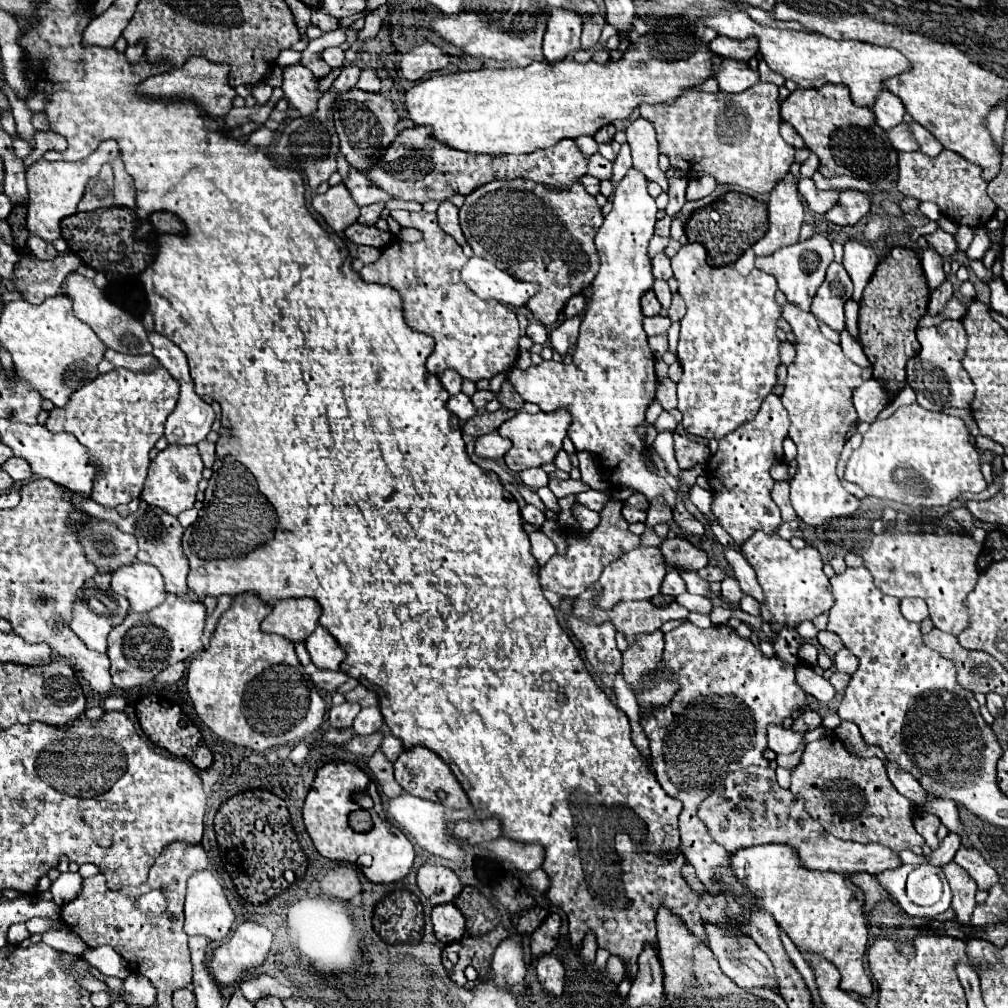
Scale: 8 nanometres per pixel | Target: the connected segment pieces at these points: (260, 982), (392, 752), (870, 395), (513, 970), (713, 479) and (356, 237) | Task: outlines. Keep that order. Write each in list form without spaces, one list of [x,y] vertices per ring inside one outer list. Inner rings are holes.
[[[255,975],[255,977],[243,979],[239,983],[239,989],[243,991],[245,999],[251,1001],[251,1003],[255,1003],[261,997],[267,997],[267,995],[275,995],[275,997],[281,997],[281,999],[291,997],[291,989],[283,983],[279,983],[277,979],[269,977],[269,975]]]
[[[389,733],[389,735],[383,739],[381,751],[385,753],[385,757],[387,757],[389,761],[397,761],[399,753],[403,751],[403,741],[401,741],[399,737],[395,737],[395,735],[391,735],[391,733]]]
[[[869,379],[853,391],[853,403],[859,413],[859,421],[873,423],[877,421],[877,415],[889,405],[889,393],[877,379]]]
[[[519,935],[503,939],[503,943],[495,949],[491,969],[497,985],[517,985],[525,979],[527,969],[523,961],[523,943]]]
[[[769,393],[755,419],[725,435],[719,441],[717,453],[707,463],[707,481],[713,491],[713,513],[737,545],[745,543],[755,531],[771,535],[781,525],[781,513],[771,499],[771,489],[775,481],[771,479],[769,469],[783,461],[783,439],[787,437],[787,431],[787,411],[781,399]]]
[[[353,223],[351,227],[345,229],[345,237],[357,245],[371,245],[371,247],[387,247],[389,243],[395,241],[395,235],[389,231],[381,231],[375,225],[363,225],[363,223]]]

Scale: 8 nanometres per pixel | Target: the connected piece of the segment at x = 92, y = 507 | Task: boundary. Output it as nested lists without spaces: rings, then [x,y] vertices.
[[[78,497],[73,499],[74,503],[80,507],[83,511],[87,511],[89,515],[93,517],[99,517],[99,519],[109,519],[113,521],[121,531],[125,533],[131,533],[137,537],[139,541],[139,553],[137,553],[137,559],[143,561],[143,563],[149,563],[149,565],[155,565],[163,579],[165,579],[165,591],[167,593],[177,593],[177,595],[189,595],[191,599],[197,599],[195,593],[189,591],[185,579],[187,579],[187,571],[189,571],[189,563],[181,551],[181,535],[183,535],[183,527],[181,523],[177,521],[177,517],[165,513],[163,509],[159,507],[145,507],[145,509],[139,509],[135,511],[133,515],[121,519],[117,515],[115,509],[107,509],[107,507],[101,507],[99,503],[95,503],[93,499],[87,497],[85,500],[80,500]]]

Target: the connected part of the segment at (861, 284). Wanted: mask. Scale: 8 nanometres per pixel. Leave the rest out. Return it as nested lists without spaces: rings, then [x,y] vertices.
[[[849,239],[845,243],[843,267],[847,269],[847,273],[849,273],[849,277],[855,285],[855,293],[853,293],[855,301],[861,301],[863,289],[869,283],[877,263],[879,263],[879,257],[869,245],[865,245],[861,241],[855,241],[855,239]]]

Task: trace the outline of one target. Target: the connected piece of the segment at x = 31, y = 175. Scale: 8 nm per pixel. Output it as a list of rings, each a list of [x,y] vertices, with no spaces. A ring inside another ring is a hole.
[[[103,141],[97,151],[93,151],[87,159],[69,163],[69,161],[57,161],[49,163],[45,159],[37,161],[27,171],[27,185],[29,185],[29,205],[27,205],[27,229],[29,233],[45,239],[55,241],[61,237],[61,219],[77,213],[77,203],[83,197],[85,183],[95,177],[103,163],[113,161],[119,157],[119,147],[115,141]]]

